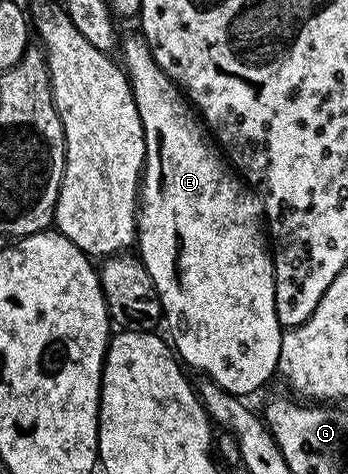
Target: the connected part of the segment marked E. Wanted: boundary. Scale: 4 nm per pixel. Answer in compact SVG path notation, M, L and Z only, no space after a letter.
M140 33L129 34L120 42L119 50L123 53L122 66L127 77L131 81L131 92L137 105L137 113L141 117L141 125L145 133L145 149L147 159L143 163L143 178L141 180L141 194L139 197L139 217L137 220L137 255L142 260L149 276L153 279L153 285L160 297L163 306L162 318L167 321L167 327L171 330L170 342L177 352L178 358L188 368L196 367L206 378L211 379L221 389L225 389L231 395L248 397L258 387L263 387L271 379L271 374L276 374L279 366L279 354L281 353L281 341L284 328L277 321L277 309L275 308L275 261L269 250L269 235L265 230L265 216L263 214L263 201L255 194L252 188L229 166L228 160L221 154L220 148L213 142L202 118L197 114L194 106L189 102L182 90L163 72L161 65L153 57L148 47L147 39Z

